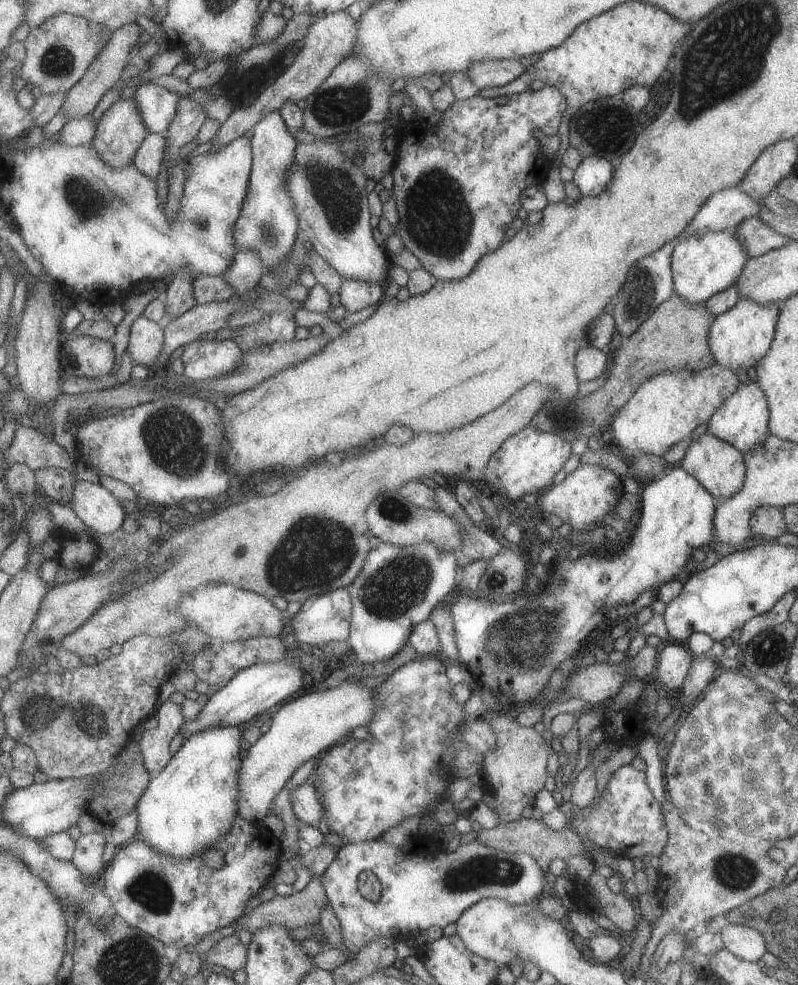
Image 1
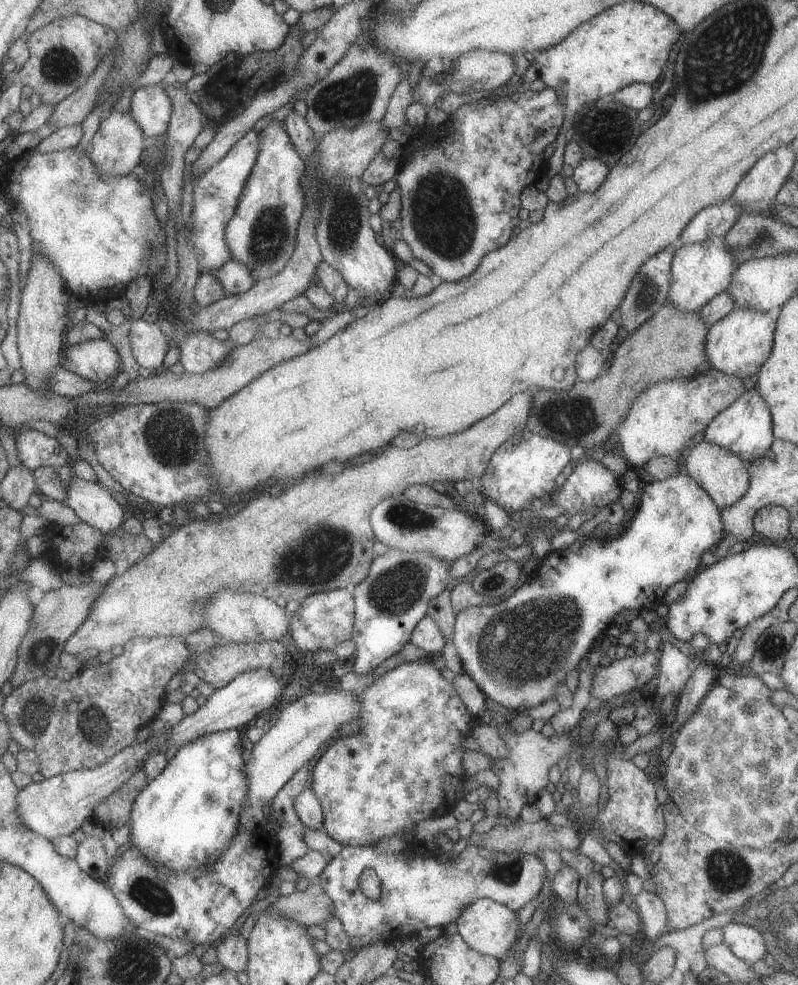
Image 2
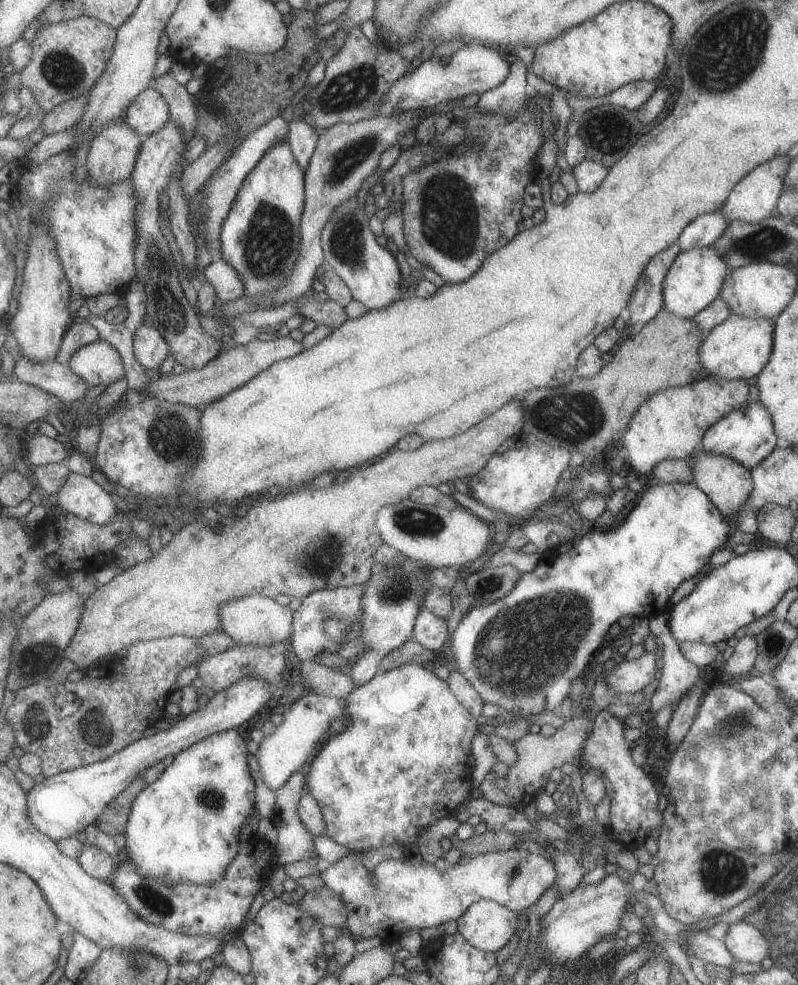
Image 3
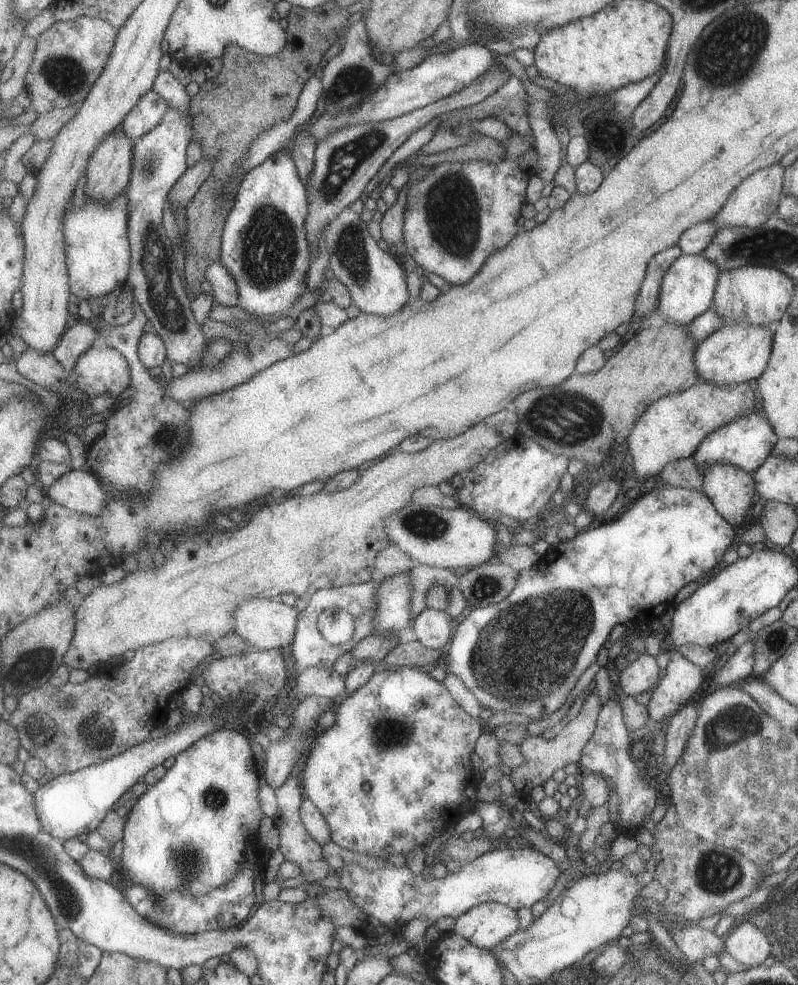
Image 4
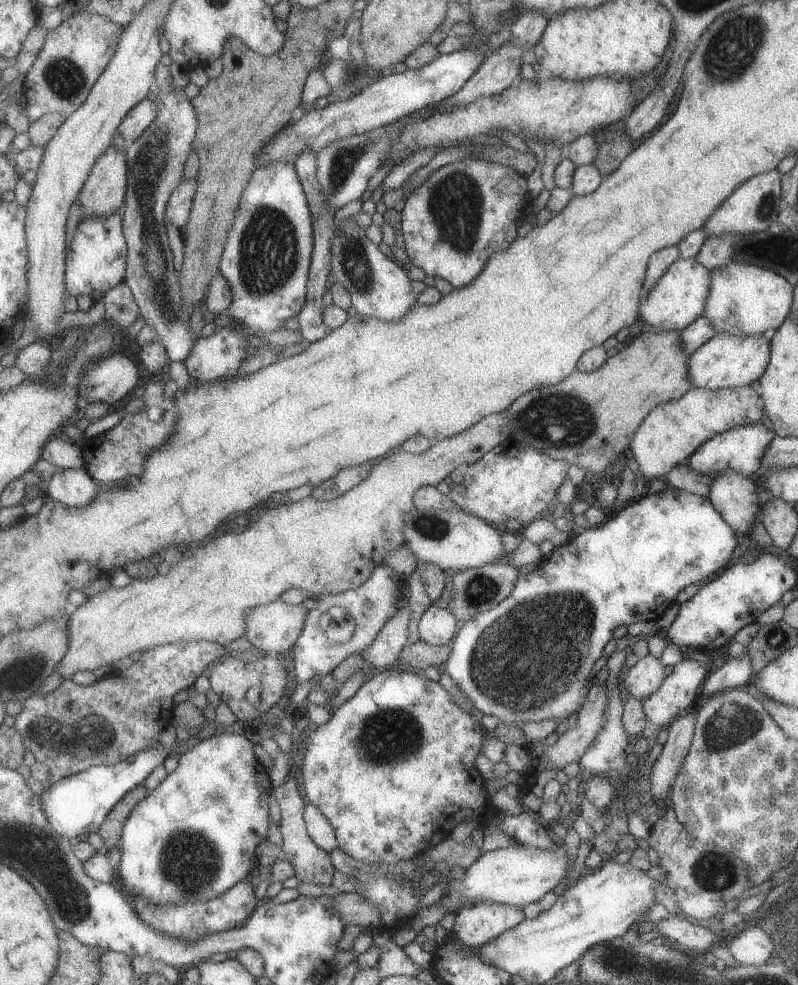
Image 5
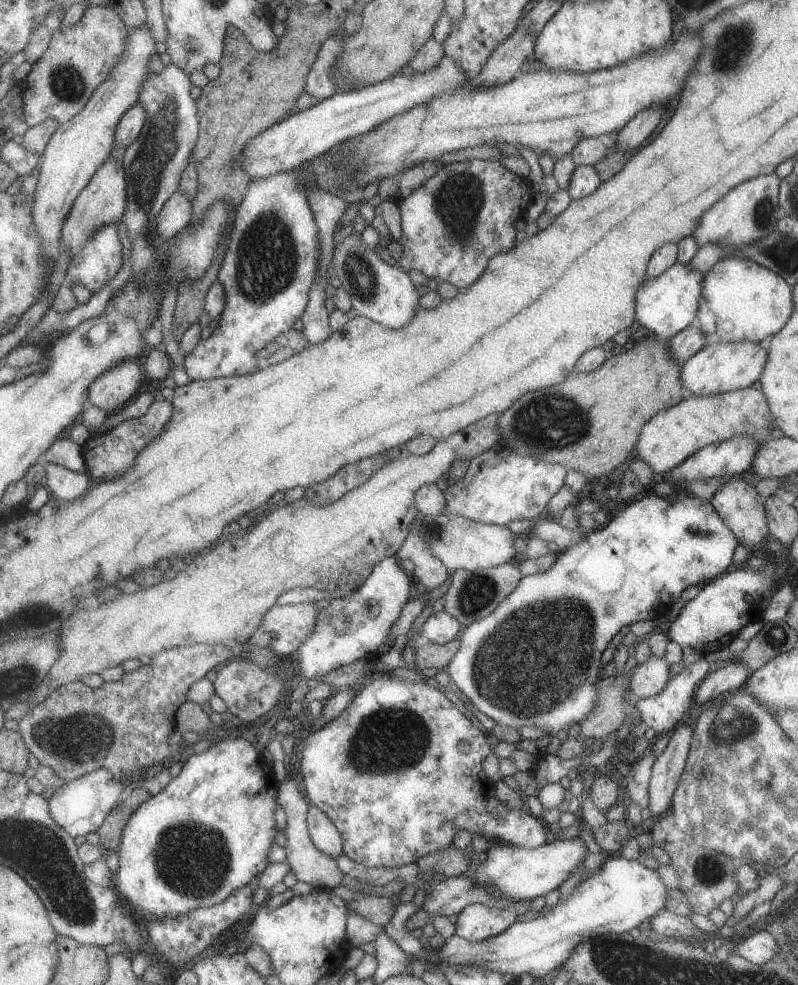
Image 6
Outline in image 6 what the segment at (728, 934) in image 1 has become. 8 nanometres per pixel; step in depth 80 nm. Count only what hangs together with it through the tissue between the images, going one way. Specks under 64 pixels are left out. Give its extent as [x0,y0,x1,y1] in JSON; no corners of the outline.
[733,930,777,965]

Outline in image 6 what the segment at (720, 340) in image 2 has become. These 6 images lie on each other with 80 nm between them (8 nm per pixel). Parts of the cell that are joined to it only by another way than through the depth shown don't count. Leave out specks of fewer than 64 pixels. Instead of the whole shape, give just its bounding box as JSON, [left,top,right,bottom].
[681,341,766,396]

